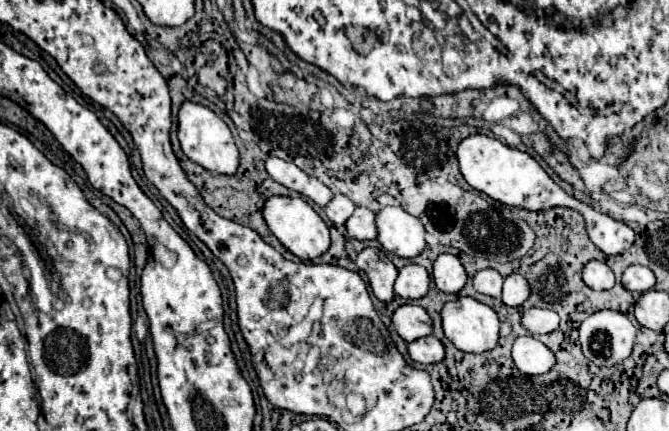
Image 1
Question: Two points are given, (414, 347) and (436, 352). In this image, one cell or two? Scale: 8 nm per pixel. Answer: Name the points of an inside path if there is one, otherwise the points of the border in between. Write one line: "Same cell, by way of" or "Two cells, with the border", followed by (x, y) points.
Same cell, by way of (425, 349)

